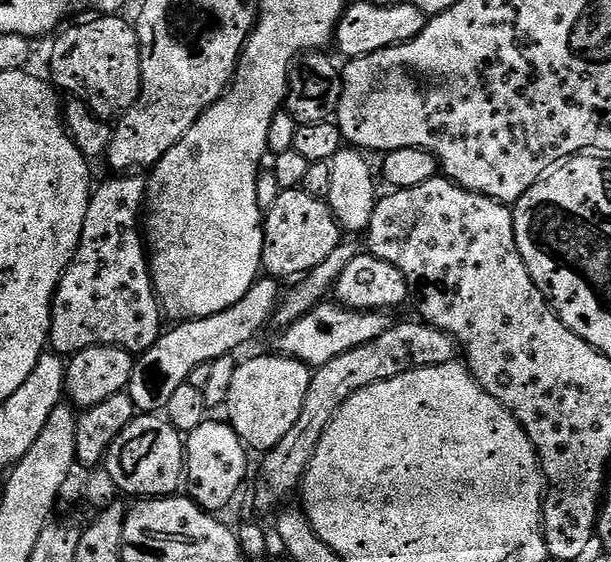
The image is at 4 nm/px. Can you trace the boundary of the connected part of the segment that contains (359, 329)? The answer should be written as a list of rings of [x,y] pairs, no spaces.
[[[322,303],[315,306],[303,319],[284,326],[281,338],[277,341],[276,352],[296,361],[316,367],[323,363],[331,363],[343,351],[351,351],[355,347],[363,347],[363,343],[371,343],[371,339],[383,335],[390,327],[390,318],[381,311],[371,309],[346,309],[340,303]]]

